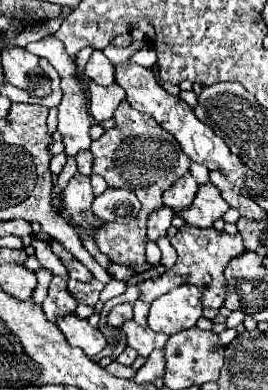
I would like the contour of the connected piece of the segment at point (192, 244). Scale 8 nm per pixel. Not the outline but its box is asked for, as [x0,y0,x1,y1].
[140,225,244,309]

